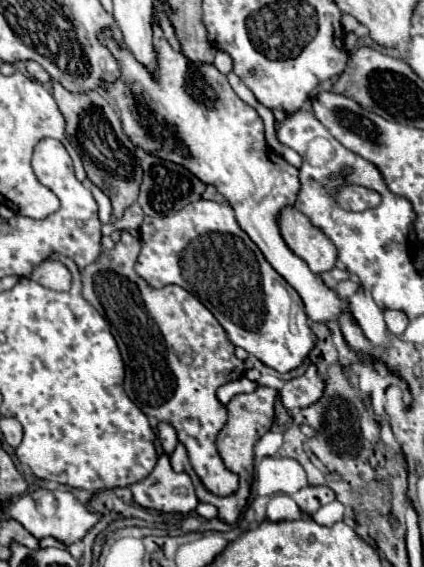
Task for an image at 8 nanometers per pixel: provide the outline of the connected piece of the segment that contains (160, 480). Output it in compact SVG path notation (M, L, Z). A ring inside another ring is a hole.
M166 454L158 458L154 472L130 486L136 504L160 512L188 514L196 510L198 498L186 472L174 472Z

